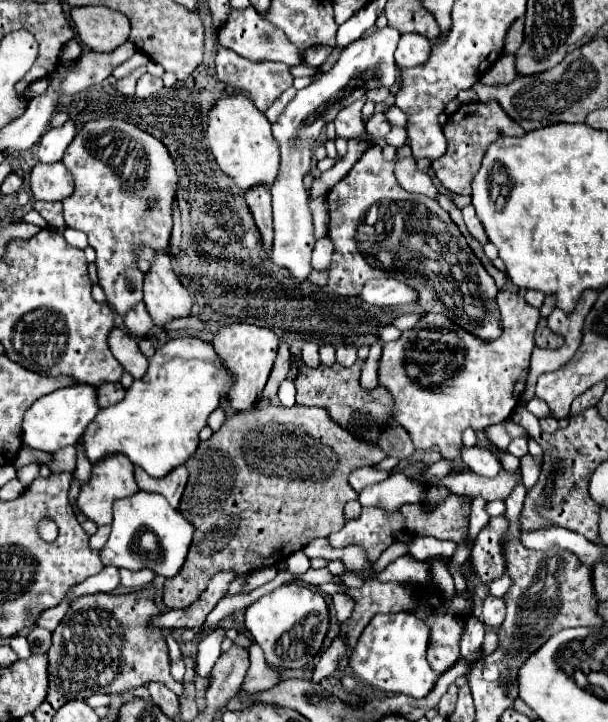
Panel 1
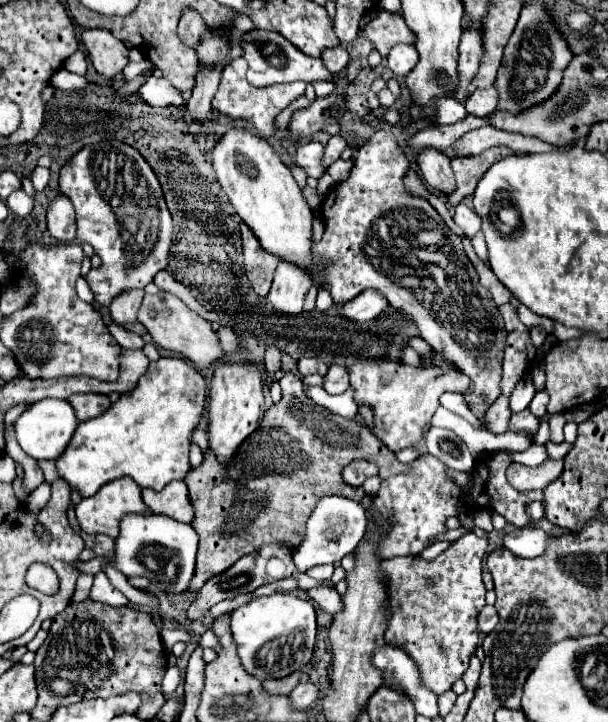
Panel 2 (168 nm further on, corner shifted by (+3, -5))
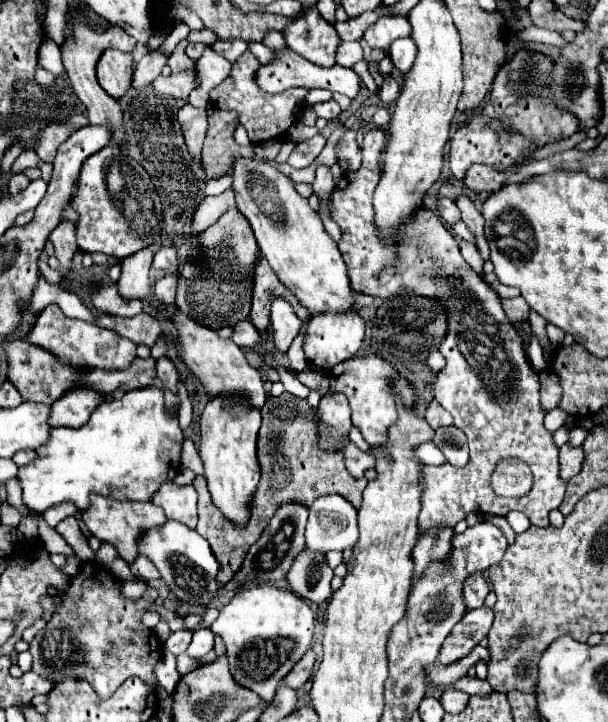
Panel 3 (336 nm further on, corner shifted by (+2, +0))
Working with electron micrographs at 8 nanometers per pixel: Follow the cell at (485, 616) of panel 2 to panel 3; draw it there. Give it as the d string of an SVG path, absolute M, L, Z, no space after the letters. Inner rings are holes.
M490 607L466 611L462 621L458 621L454 625L452 633L446 637L446 641L440 649L438 661L452 663L452 661L468 655L470 649L476 647L488 635L492 621L494 621L494 611Z

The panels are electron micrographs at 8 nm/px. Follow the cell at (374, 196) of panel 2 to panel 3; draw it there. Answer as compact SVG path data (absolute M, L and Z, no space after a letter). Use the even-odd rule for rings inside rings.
M380 127L366 131L360 169L344 173L334 187L330 207L332 219L342 231L338 249L356 293L382 299L414 293L442 303L448 317L448 329L440 343L446 367L438 373L434 397L452 413L454 423L466 433L470 445L470 461L464 467L446 463L438 467L422 465L420 533L430 531L430 527L442 527L442 523L458 523L470 511L484 517L520 511L532 525L548 527L548 513L562 503L566 483L558 475L558 447L542 423L546 411L540 407L538 375L528 365L522 339L506 317L500 295L464 261L456 239L432 209L422 205L422 211L414 215L414 223L406 227L406 239L398 247L386 247L374 235L372 195L382 177L382 147L386 147L386 131ZM512 457L528 463L534 473L534 485L530 493L508 499L492 493L490 479L498 461Z

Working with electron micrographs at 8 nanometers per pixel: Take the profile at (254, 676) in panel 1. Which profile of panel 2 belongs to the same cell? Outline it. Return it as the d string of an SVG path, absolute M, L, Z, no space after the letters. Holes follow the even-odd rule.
M293 672L281 680L269 680L269 684L263 684L263 688L269 692L269 694L289 694L297 684L299 684L299 678L301 678L303 672Z

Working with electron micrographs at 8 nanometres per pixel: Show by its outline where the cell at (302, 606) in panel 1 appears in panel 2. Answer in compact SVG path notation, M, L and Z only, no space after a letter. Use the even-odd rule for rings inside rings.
M275 592L237 606L231 614L229 626L243 668L259 682L285 678L297 670L303 670L311 660L317 634L315 608L309 600L303 600L291 592Z

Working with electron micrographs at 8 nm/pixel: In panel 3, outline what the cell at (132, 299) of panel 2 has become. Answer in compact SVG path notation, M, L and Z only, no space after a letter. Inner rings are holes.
M142 249L122 261L122 273L118 279L118 293L130 301L130 299L144 299L150 295L152 285L148 279L150 263L152 263L154 251Z

